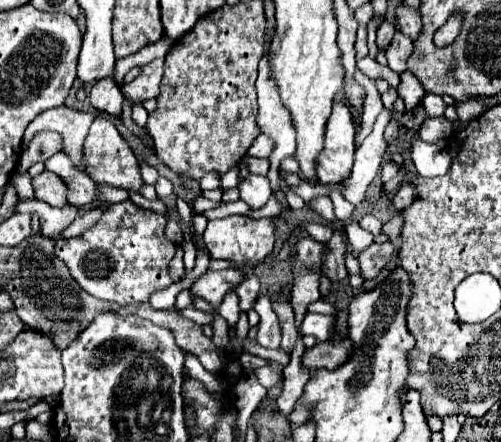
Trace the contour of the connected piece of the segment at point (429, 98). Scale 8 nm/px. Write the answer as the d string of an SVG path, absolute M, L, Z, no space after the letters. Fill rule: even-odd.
M426 94L424 102L422 102L422 108L426 110L426 114L430 118L436 118L436 116L444 116L446 104L444 104L444 100L438 94Z

